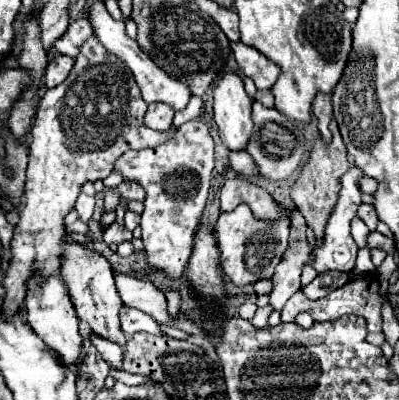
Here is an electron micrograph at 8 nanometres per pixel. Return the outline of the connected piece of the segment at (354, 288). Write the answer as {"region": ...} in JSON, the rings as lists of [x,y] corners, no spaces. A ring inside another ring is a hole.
{"region":[[[363,275],[359,279],[353,279],[353,281],[345,283],[343,287],[333,289],[327,297],[323,297],[319,301],[311,301],[301,291],[297,291],[289,299],[289,303],[281,309],[281,321],[293,321],[297,317],[297,313],[301,313],[301,311],[309,311],[315,321],[331,321],[331,319],[339,319],[343,315],[351,315],[353,313],[353,315],[363,315],[367,319],[367,325],[369,325],[371,333],[379,333],[381,331],[381,323],[383,323],[381,307],[383,307],[383,295],[381,295],[379,281],[371,279],[369,275]]]}

